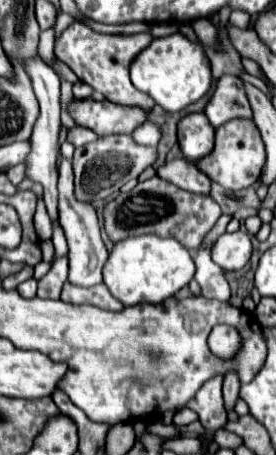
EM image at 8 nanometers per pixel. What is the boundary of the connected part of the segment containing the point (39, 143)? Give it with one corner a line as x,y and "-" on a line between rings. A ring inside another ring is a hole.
40,56
34,58
26,58
22,60
22,66
26,68
26,74
30,76
34,94
38,98
40,104
40,118
36,120
32,138
30,138
30,152
24,160
26,166
26,174
24,178
28,178
30,182
38,182
44,186
44,202
46,202
46,210
50,214
50,218
58,216
58,192
56,192
56,180
58,180
58,154
60,154
60,142
58,142
58,134
60,134
60,80
54,74
52,68
48,68

